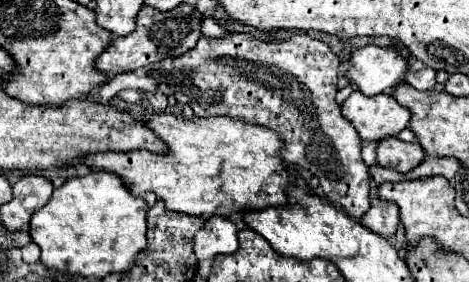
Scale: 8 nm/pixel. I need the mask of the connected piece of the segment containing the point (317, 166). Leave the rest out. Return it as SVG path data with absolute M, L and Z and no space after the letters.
M230 34L224 38L206 38L202 36L200 42L180 58L164 58L156 62L156 66L144 66L134 72L116 74L110 78L108 84L92 90L88 98L98 100L106 104L112 96L116 96L124 88L136 88L142 92L160 90L166 96L174 96L180 104L188 104L196 116L230 116L236 120L244 120L258 126L268 126L284 138L286 146L282 150L282 158L286 162L300 164L302 168L310 170L314 176L320 178L320 186L324 190L324 196L336 204L342 206L350 216L362 218L362 214L368 210L368 186L370 186L370 174L368 166L360 158L362 142L358 132L354 130L354 124L344 118L340 104L336 102L338 92L338 76L340 74L340 60L338 56L328 48L326 42L314 40L306 34L292 36L282 42L264 42L254 38L252 34Z

